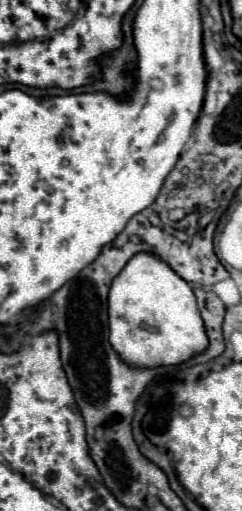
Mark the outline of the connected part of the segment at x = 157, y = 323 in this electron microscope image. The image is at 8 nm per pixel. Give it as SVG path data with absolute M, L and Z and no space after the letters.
M135 255L113 279L109 291L109 341L121 361L135 369L179 365L207 349L203 319L193 289L155 255Z

